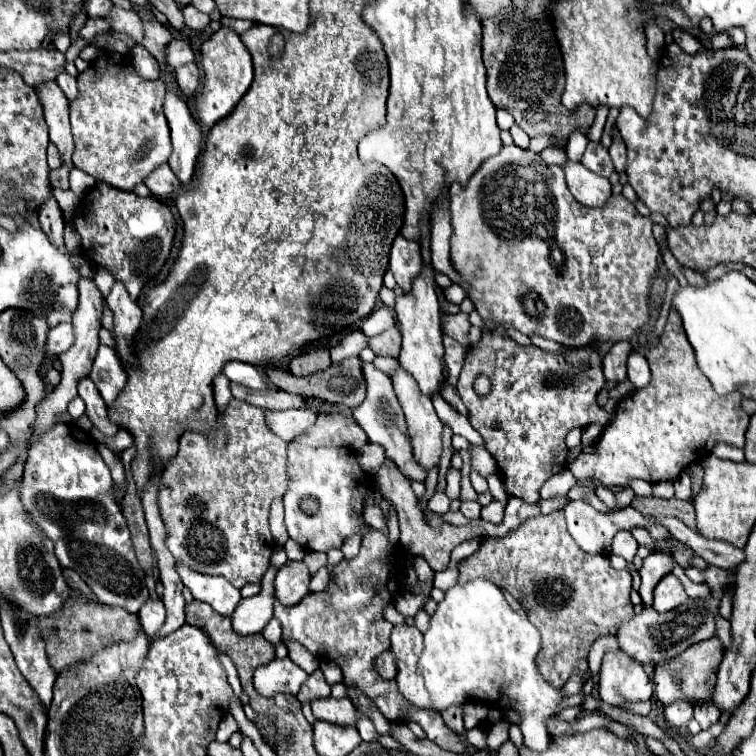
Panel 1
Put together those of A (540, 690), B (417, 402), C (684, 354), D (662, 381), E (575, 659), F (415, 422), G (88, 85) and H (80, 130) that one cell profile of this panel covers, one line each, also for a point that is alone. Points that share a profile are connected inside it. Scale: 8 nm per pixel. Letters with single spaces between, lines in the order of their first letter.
A
B F
C D
E
G H

